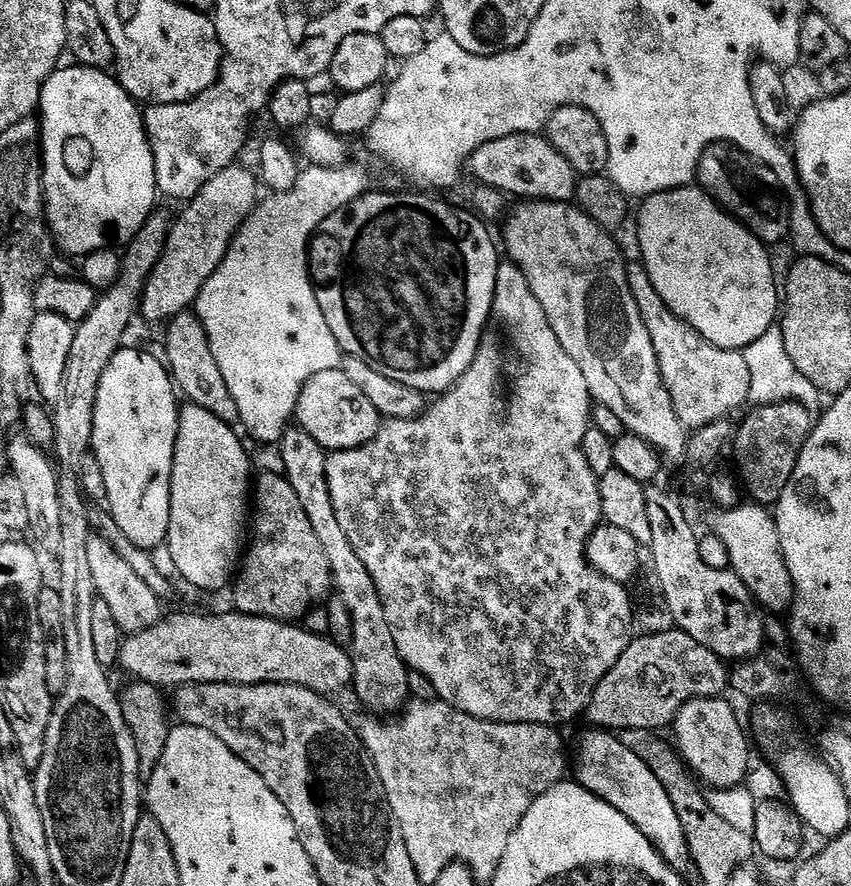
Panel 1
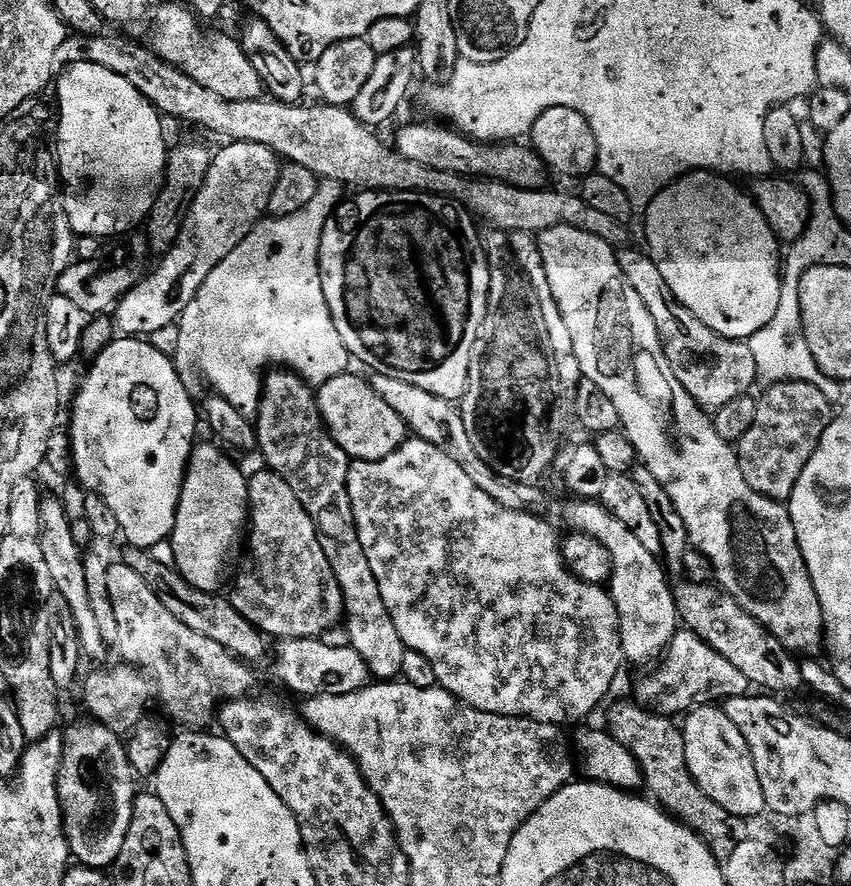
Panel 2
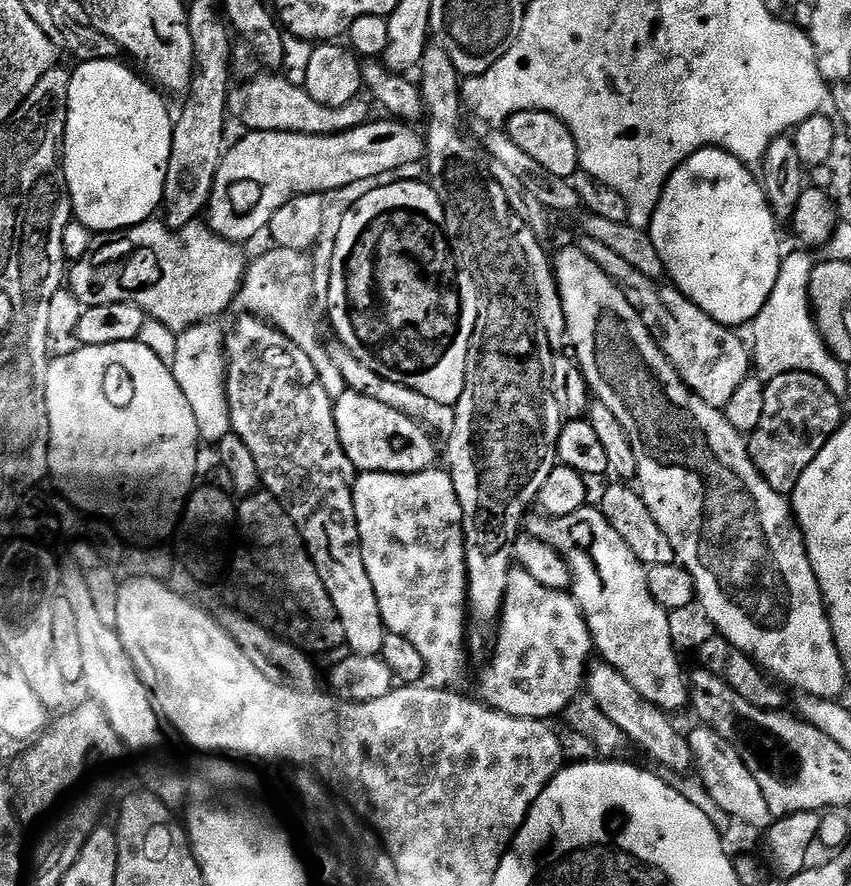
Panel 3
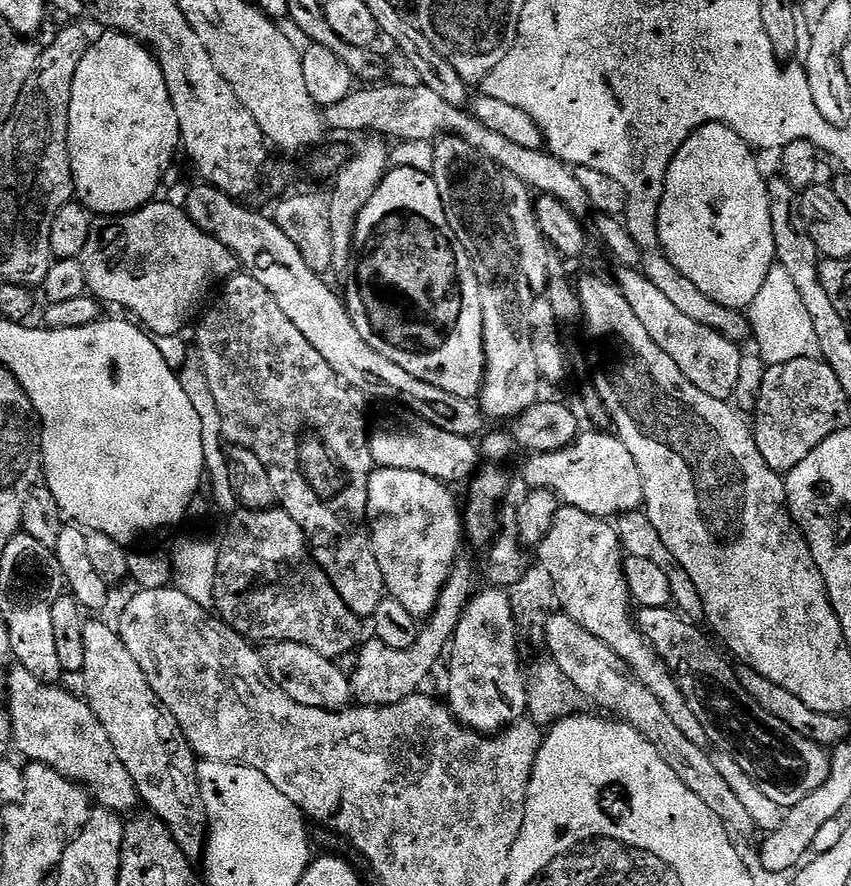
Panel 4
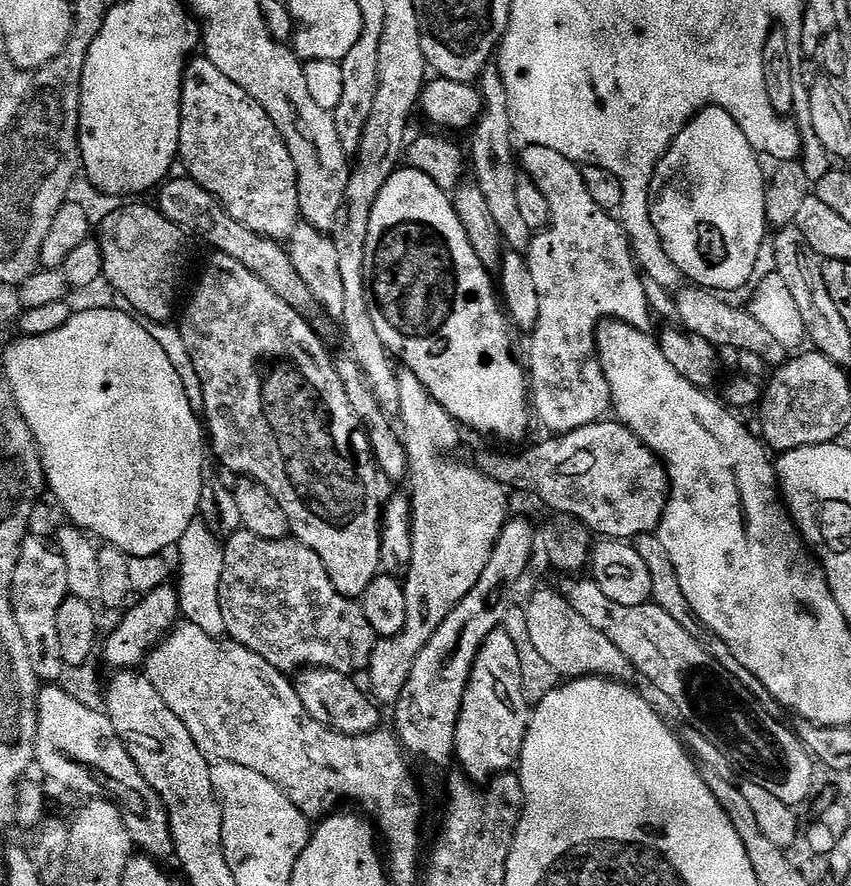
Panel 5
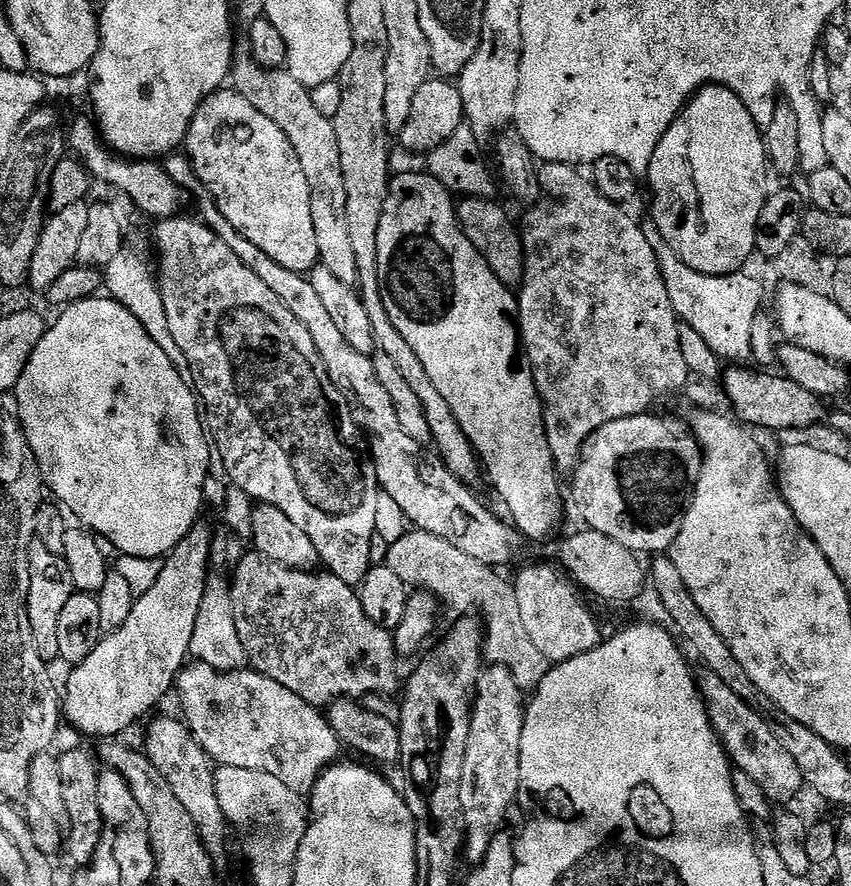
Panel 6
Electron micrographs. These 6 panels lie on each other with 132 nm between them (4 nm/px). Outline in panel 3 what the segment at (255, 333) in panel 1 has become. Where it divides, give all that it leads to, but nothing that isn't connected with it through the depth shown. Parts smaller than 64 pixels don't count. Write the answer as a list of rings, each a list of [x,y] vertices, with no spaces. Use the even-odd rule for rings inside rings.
[[[281,246],[273,249],[273,252],[249,263],[238,291],[238,301],[244,307],[241,309],[275,324],[280,331],[285,332],[308,355],[310,362],[314,362],[322,386],[326,386],[328,393],[335,398],[340,395],[345,382],[333,353],[324,349],[320,332],[316,329],[316,320],[312,317],[312,260],[304,250]],[[216,322],[193,324],[185,332],[175,337],[176,353],[170,356],[170,367],[178,386],[186,394],[186,402],[190,402],[190,410],[194,410],[194,418],[200,427],[201,441],[218,442],[229,435],[232,427],[230,410],[228,409],[228,393],[226,391],[226,360],[224,354],[225,333],[220,332]]]

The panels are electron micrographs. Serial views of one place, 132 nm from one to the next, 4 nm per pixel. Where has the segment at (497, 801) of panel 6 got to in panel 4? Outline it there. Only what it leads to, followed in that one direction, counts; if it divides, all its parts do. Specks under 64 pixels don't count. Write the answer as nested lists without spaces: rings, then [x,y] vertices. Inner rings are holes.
[[[488,586],[485,587],[485,589],[485,592],[477,591],[475,595],[471,597],[471,600],[468,601],[468,605],[466,605],[464,612],[460,615],[456,635],[451,640],[450,656],[452,654],[452,661],[448,664],[448,697],[446,697],[446,700],[451,707],[452,715],[455,716],[464,727],[471,728],[473,732],[479,732],[481,734],[499,734],[503,732],[504,729],[510,728],[513,724],[525,719],[528,711],[527,683],[525,673],[520,673],[520,648],[516,645],[516,623],[518,623],[518,617],[514,609],[511,608],[509,593],[500,586]]]

